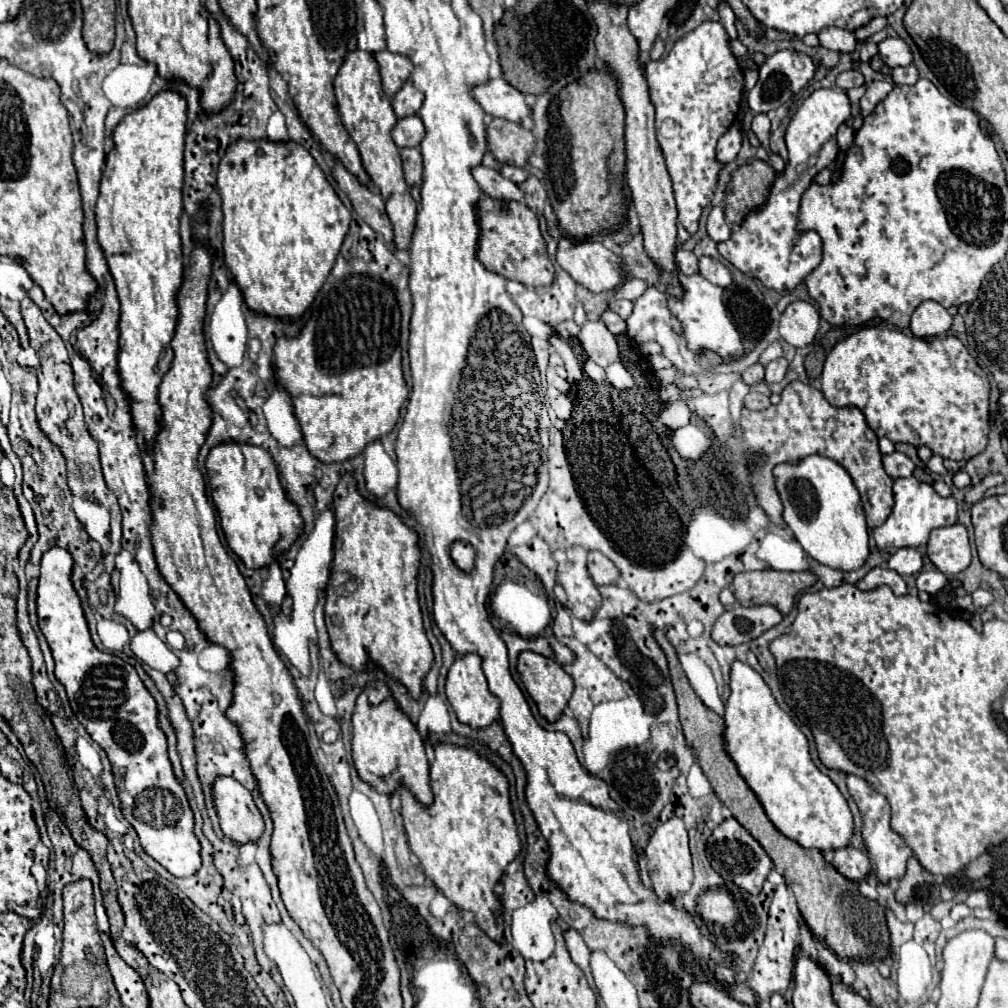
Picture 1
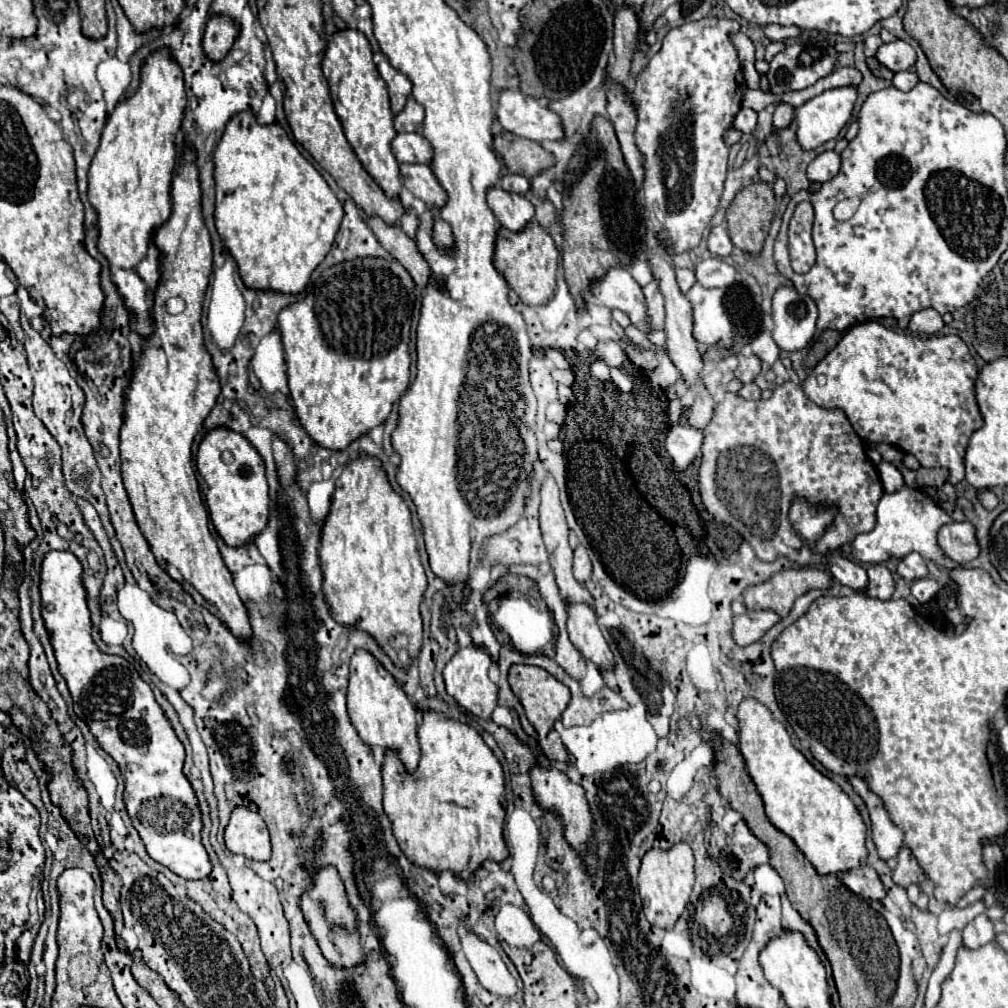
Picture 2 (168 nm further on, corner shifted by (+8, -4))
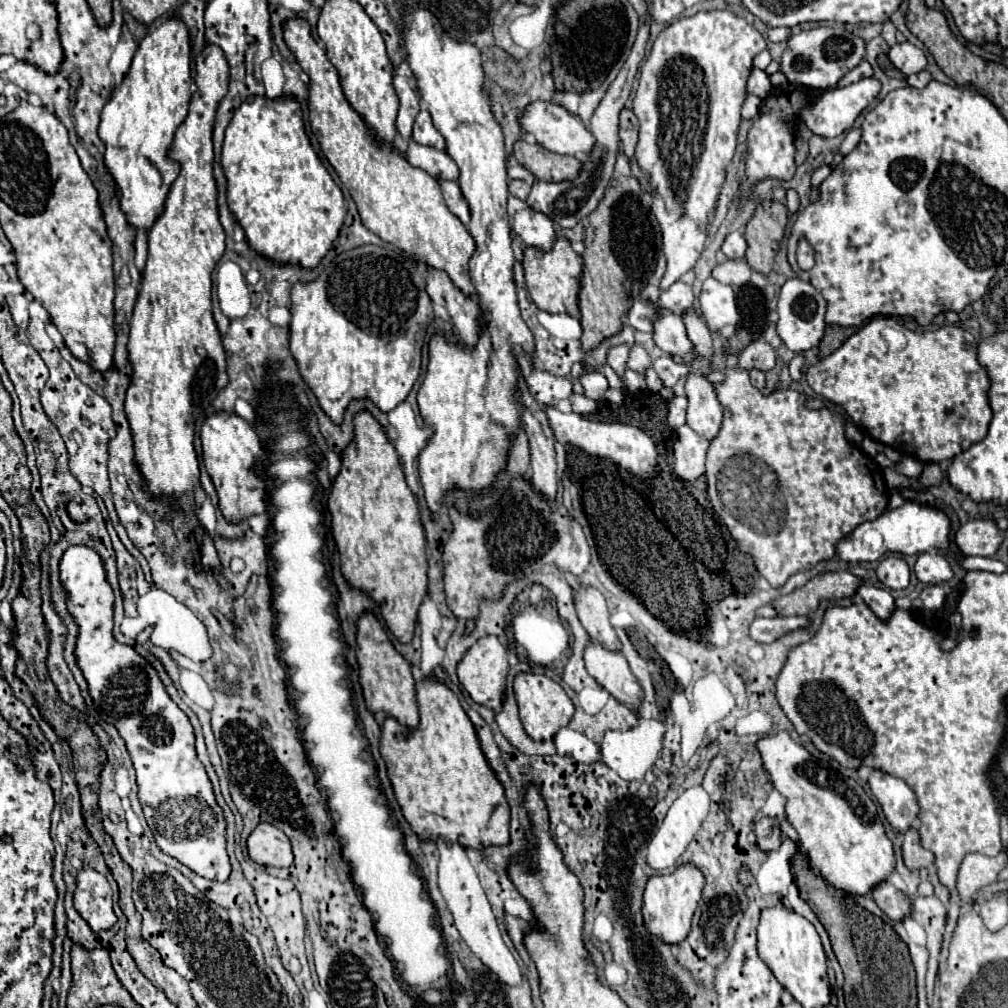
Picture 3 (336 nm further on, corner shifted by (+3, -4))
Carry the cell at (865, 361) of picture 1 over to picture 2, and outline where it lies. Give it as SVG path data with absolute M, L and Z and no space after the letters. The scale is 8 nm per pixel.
M862 322L852 326L836 348L818 362L802 384L802 390L818 406L844 410L862 440L892 444L902 452L914 454L916 460L926 468L948 468L950 484L958 484L964 480L964 454L968 440L972 432L984 424L984 420L980 420L980 408L976 408L976 376L976 360L972 358L964 340L956 334L898 334L878 322Z

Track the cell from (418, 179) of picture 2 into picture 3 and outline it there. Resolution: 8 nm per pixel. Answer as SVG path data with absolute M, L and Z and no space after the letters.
M439 178L439 186L443 190L443 196L445 196L445 202L447 202L449 210L463 224L467 224L469 222L469 206L465 204L465 198L461 196L461 188L457 188L457 182L453 182L453 180L441 180Z

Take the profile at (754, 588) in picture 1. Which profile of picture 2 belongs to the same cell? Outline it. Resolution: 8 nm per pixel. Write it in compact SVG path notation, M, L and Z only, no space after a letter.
M812 568L812 570L788 570L772 576L768 582L750 586L744 592L744 604L748 610L774 610L780 616L788 616L798 596L808 590L824 590L832 586L832 574Z

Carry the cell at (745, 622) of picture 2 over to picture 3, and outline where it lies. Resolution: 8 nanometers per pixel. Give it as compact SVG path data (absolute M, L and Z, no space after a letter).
M775 616L775 618L755 618L751 622L751 638L755 642L773 642L777 638L781 638L783 634L803 628L805 624L809 624L809 618L805 616Z

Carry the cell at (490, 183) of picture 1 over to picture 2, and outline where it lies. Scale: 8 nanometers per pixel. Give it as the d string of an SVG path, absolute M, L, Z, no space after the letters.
M500 186L488 192L488 206L500 222L500 226L512 232L524 230L534 218L534 206L530 204L530 200L526 200L526 196L506 192Z

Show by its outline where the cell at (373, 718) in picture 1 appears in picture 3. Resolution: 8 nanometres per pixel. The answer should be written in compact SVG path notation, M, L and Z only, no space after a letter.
M363 614L357 620L357 662L359 662L359 684L363 698L371 714L385 714L395 718L405 728L417 728L419 710L415 696L415 680L409 662L391 646L379 620L373 614Z

